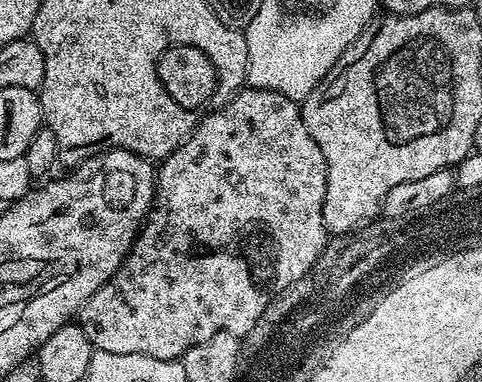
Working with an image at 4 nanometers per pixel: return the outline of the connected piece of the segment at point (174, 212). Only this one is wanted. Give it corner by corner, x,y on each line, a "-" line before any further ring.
246,86
244,89
236,92
228,100
229,103
222,111
213,111
206,119
202,118
194,127
193,132
185,138
170,155
163,160
163,165
158,166
155,171
155,205
149,209
149,214
145,217
145,222
141,225
136,239
133,240
131,253
125,256
124,263
117,271
114,278
110,279
108,284
98,289
90,299
83,304
79,312
80,326
85,328
87,337
93,342
94,348
99,351
140,351
147,353
156,359
176,359
180,360
184,352
188,351
194,343
202,343
207,341
217,331
241,331
241,323
249,323
249,315
257,315
259,309
265,309
270,298
281,294
286,287
292,287
294,282
301,278
302,274
309,270
309,264
316,262
317,256
321,255
325,249
327,242
327,232
325,230
325,222
323,221
323,201
325,200
325,158
323,153
318,151
315,145
315,137
311,137
307,133
307,125
303,125
301,120
301,108
294,100
283,97
282,95
274,95
267,89
262,87

